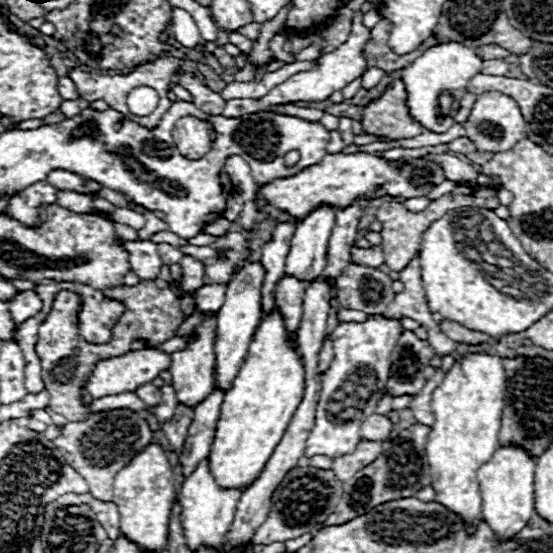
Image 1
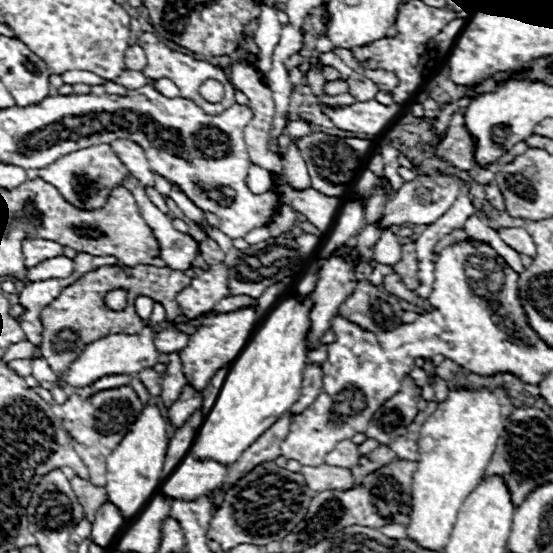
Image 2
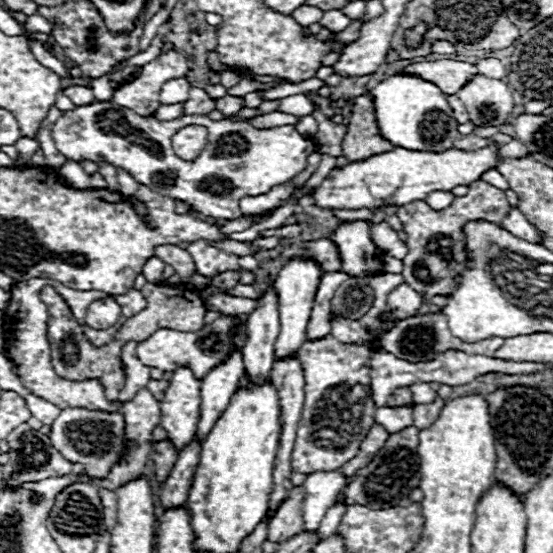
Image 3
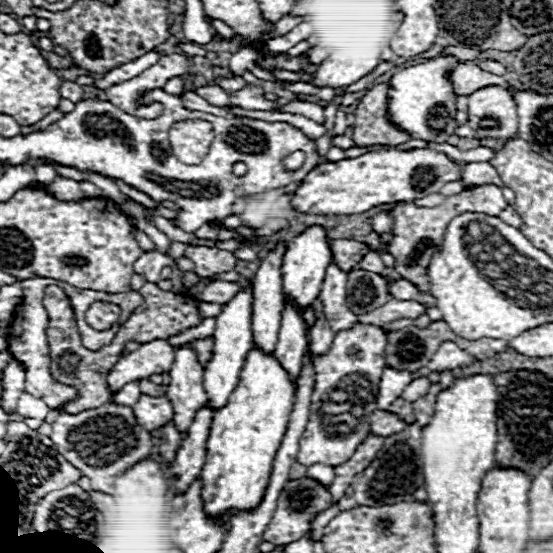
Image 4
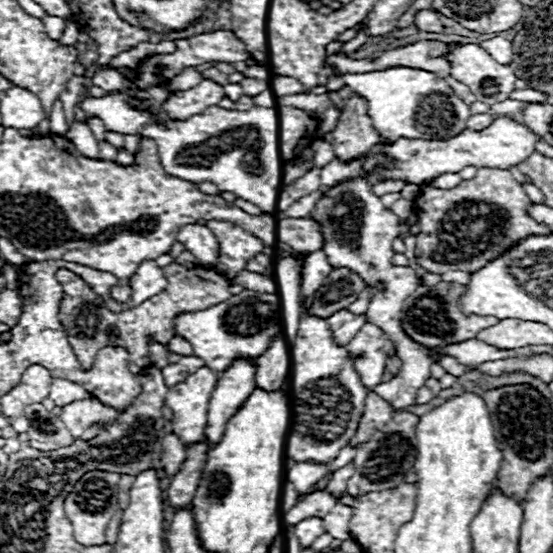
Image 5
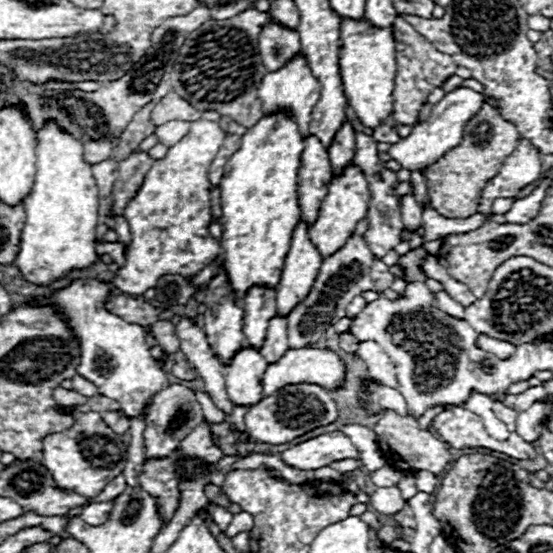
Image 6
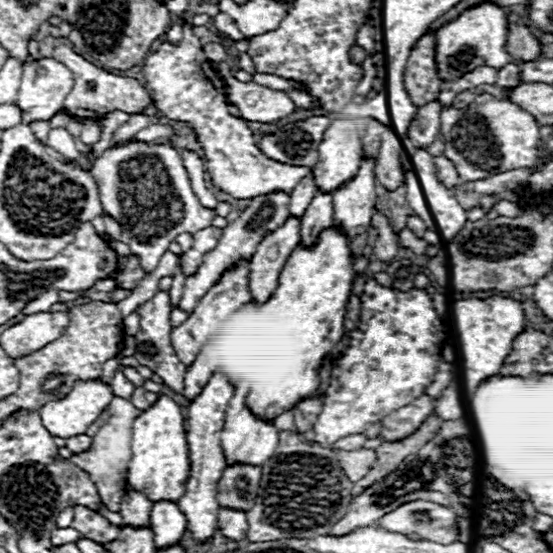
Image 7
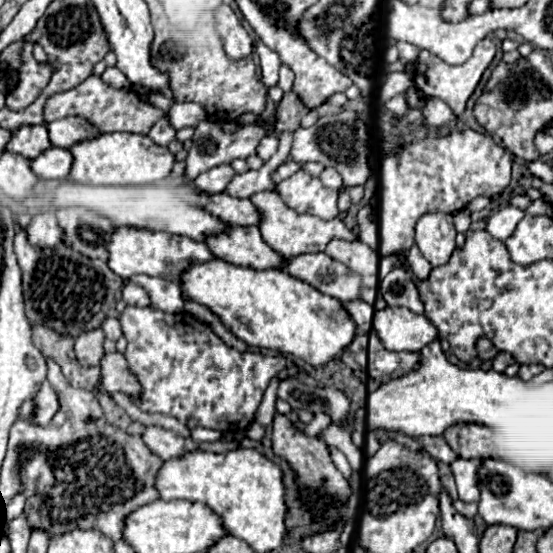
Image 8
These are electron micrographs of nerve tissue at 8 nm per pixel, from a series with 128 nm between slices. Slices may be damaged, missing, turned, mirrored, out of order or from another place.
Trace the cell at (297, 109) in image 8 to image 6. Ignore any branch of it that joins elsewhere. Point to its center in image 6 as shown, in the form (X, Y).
(407, 267)

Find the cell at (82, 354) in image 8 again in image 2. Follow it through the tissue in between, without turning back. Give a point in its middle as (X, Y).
(324, 478)

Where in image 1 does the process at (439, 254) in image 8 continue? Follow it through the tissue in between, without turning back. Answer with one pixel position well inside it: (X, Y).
(336, 69)

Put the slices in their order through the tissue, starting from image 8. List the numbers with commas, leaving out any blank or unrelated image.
8, 7, 6, 2, 1, 4, 3, 5

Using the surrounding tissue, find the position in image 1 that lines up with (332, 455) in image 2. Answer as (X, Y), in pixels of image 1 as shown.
(355, 435)

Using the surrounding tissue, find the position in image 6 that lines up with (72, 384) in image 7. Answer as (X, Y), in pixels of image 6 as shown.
(463, 134)

